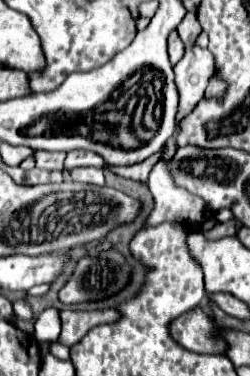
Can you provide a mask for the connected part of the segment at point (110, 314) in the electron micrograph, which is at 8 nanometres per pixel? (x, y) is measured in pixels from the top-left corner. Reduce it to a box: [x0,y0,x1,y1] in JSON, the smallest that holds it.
[59,309,117,347]

